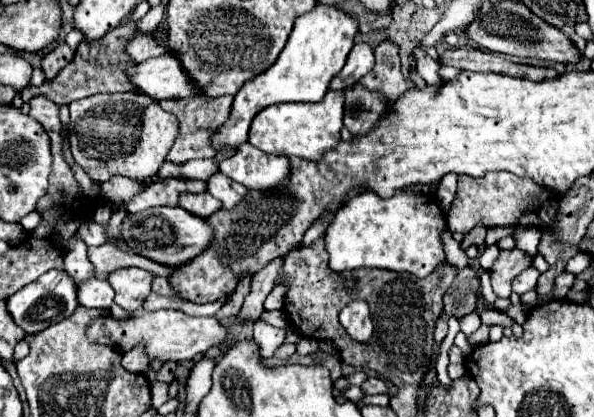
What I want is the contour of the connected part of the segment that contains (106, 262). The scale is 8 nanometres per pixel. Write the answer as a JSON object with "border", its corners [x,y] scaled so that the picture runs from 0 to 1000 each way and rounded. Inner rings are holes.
{"border":[[[167,588],[167,592],[150,592],[150,626],[160,635],[163,669],[180,669],[184,655],[194,645],[210,640],[234,640],[254,650],[266,662],[281,664],[295,647],[293,640],[268,633],[261,626],[251,626],[237,612],[227,607],[210,607],[194,588]]]}

